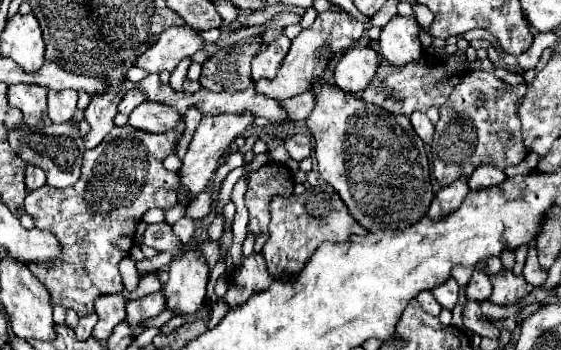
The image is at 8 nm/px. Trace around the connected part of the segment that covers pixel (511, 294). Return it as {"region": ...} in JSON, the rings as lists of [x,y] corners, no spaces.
{"region":[[[500,271],[490,277],[494,291],[490,301],[496,305],[512,305],[528,295],[528,283],[522,275],[514,275],[512,271]]]}

